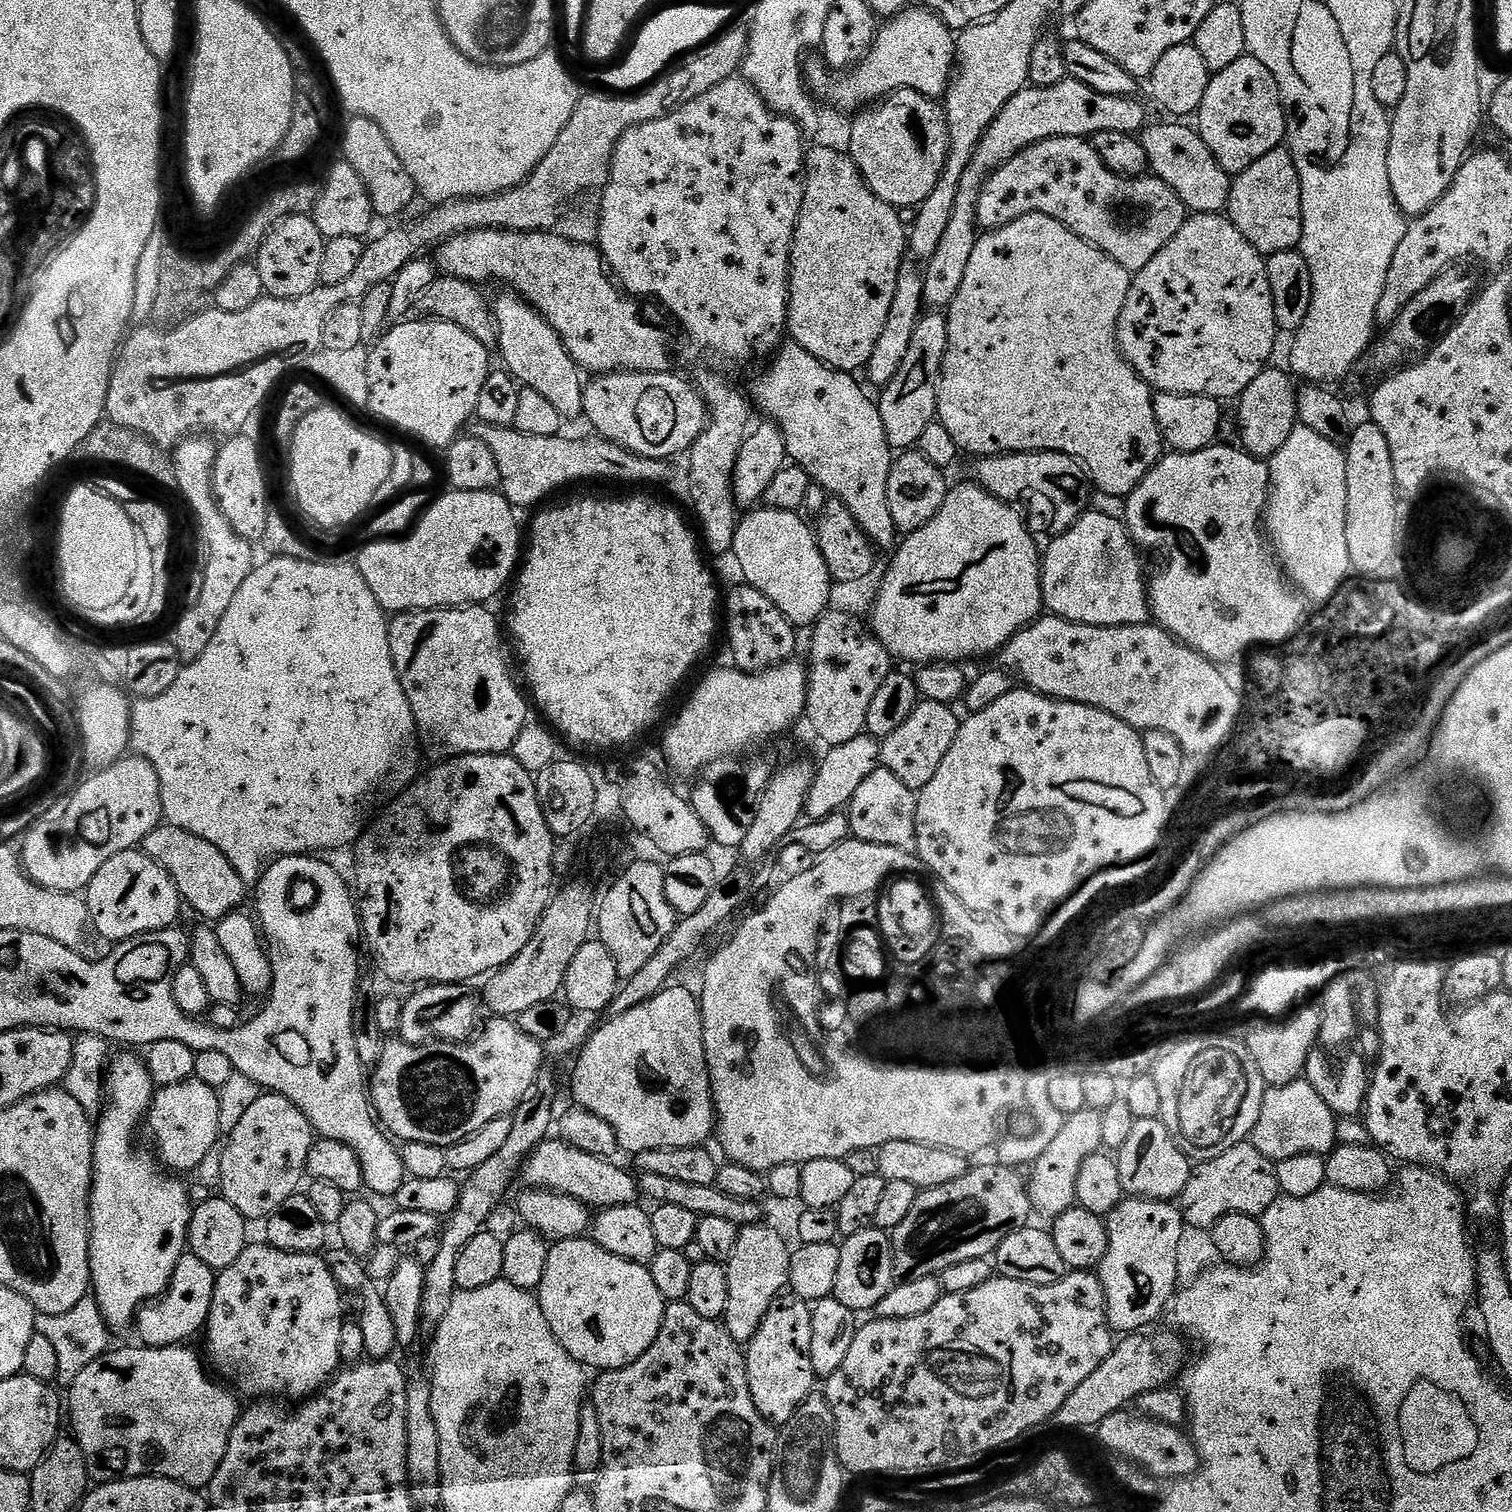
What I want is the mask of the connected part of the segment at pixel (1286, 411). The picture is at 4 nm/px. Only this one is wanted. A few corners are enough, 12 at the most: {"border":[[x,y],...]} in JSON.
{"border":[[1269,366],[1240,393],[1240,444],[1271,458],[1298,427],[1297,385]]}

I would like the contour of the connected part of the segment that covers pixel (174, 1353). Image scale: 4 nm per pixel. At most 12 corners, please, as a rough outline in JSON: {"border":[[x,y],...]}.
{"border":[[181,1344],[67,1389],[84,1461],[211,1485],[242,1404]]}

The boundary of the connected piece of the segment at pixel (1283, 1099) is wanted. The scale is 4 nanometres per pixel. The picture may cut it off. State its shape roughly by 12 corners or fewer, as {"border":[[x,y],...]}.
{"border":[[1308,1080],[1265,1091],[1250,1143],[1273,1162],[1338,1144]]}

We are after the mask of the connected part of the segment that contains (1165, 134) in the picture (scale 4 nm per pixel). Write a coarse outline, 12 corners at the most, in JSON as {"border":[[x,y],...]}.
{"border":[[1145,127],[1151,175],[1189,213],[1223,213],[1233,177],[1195,127]]}

